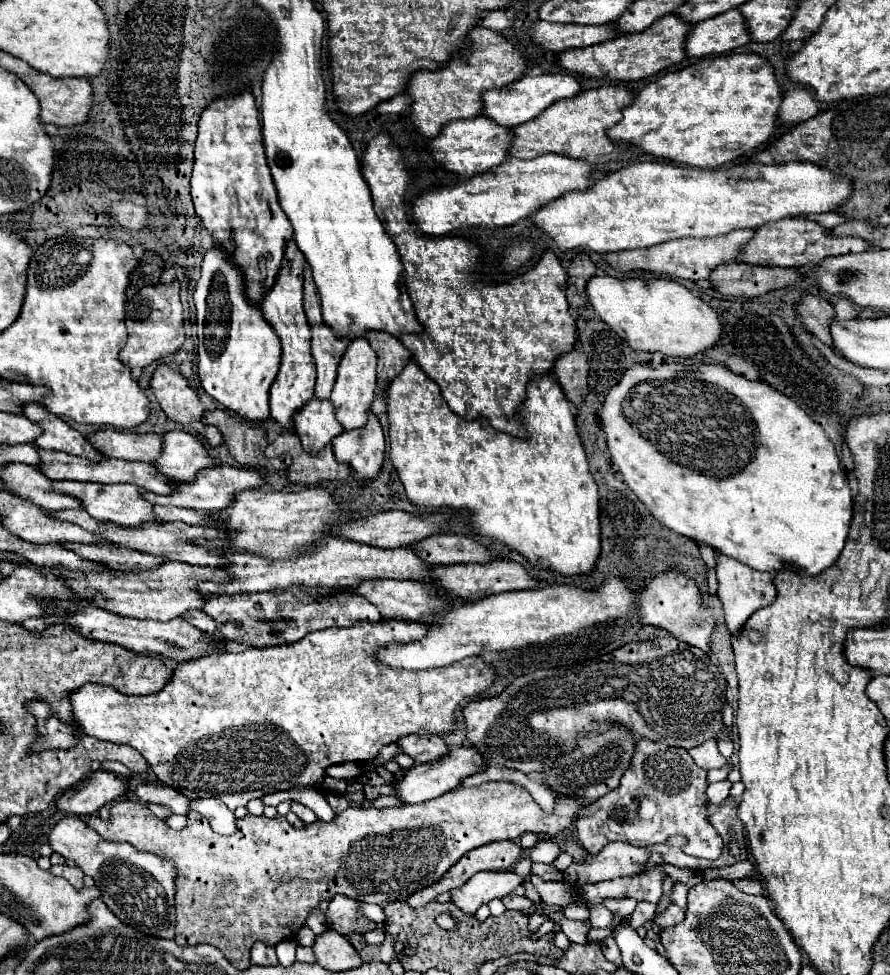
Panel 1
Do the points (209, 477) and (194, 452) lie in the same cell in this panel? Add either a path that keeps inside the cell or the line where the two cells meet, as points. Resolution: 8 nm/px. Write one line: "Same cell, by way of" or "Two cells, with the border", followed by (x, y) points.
Two cells, with the border (175, 483), (186, 483), (187, 481), (192, 481), (194, 480), (194, 478), (196, 478), (198, 472), (201, 472), (204, 468), (214, 467), (218, 462)

